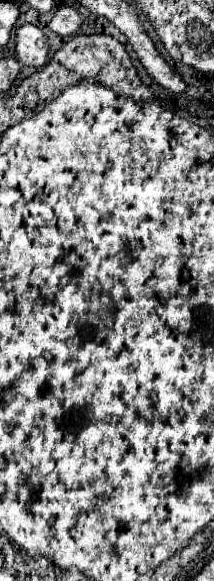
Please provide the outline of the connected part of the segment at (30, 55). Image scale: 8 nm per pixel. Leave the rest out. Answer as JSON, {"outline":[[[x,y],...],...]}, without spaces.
{"outline":[[[22,25],[16,37],[16,57],[28,67],[42,67],[48,61],[50,41],[36,25]]]}

